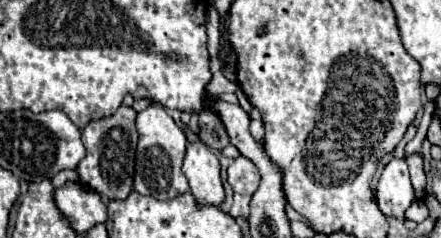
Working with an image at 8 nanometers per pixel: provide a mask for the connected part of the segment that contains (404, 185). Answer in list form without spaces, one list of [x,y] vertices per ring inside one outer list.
[[[393,158],[377,184],[377,204],[385,216],[403,218],[405,210],[415,202],[409,180],[409,168],[403,158]]]

